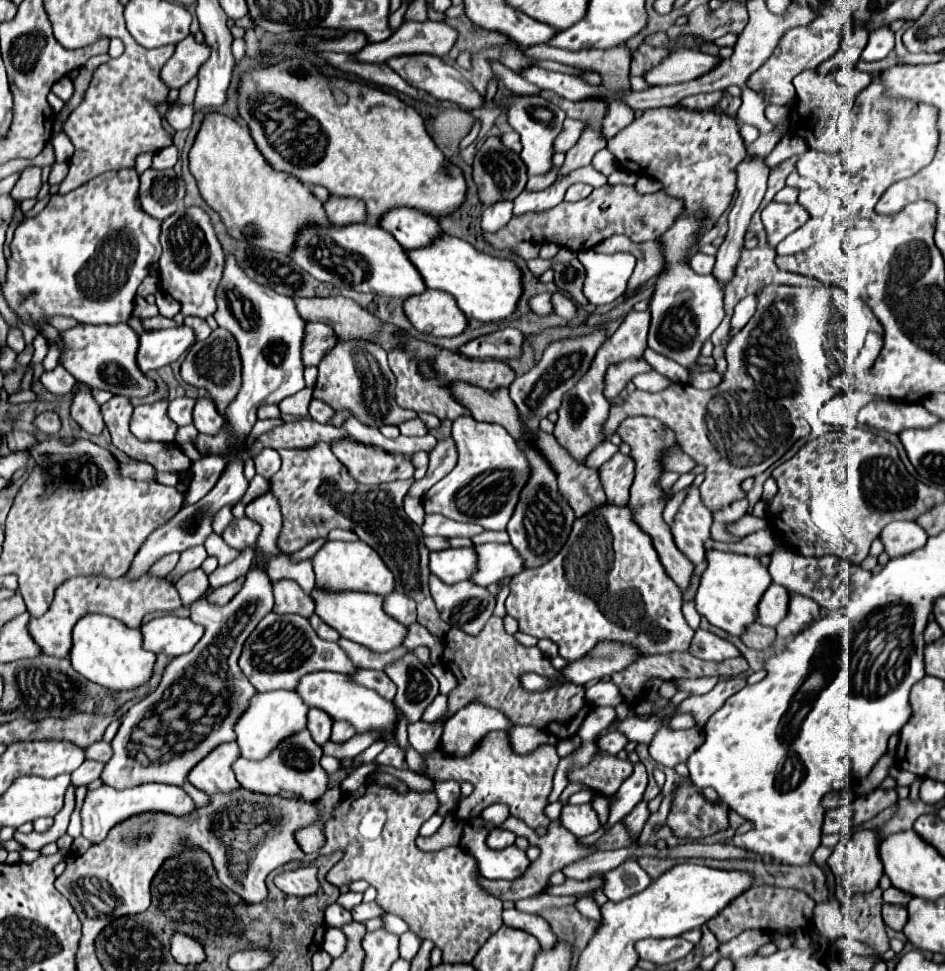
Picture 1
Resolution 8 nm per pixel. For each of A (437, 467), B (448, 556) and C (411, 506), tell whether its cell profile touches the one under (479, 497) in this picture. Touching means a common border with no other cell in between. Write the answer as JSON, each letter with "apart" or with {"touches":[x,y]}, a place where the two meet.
{"A":{"touches":[451,470]},"B":"apart","C":{"touches":[423,505]}}

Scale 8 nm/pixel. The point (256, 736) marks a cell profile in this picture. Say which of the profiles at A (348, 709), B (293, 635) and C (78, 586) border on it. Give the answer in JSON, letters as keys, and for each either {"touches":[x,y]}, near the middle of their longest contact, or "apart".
{"A":{"touches":[301,698]},"B":{"touches":[275,690]},"C":"apart"}

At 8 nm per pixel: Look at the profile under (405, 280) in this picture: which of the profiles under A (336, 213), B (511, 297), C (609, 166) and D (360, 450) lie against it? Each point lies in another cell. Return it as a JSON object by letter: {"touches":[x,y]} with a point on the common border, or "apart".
{"A":{"touches":[350,223]},"B":{"touches":[415,268]},"C":"apart","D":"apart"}

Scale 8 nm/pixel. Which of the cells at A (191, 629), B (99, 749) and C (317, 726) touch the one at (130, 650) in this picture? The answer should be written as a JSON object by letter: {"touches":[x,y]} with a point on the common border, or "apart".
{"A":{"touches":[142,643]},"B":"apart","C":"apart"}

